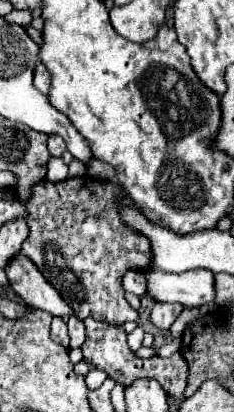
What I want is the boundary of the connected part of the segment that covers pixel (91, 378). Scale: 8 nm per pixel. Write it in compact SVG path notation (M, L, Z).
M91 369L91 371L87 373L87 377L85 377L89 389L97 389L97 387L101 387L105 379L107 379L107 375L105 375L103 371L99 371L99 369Z

